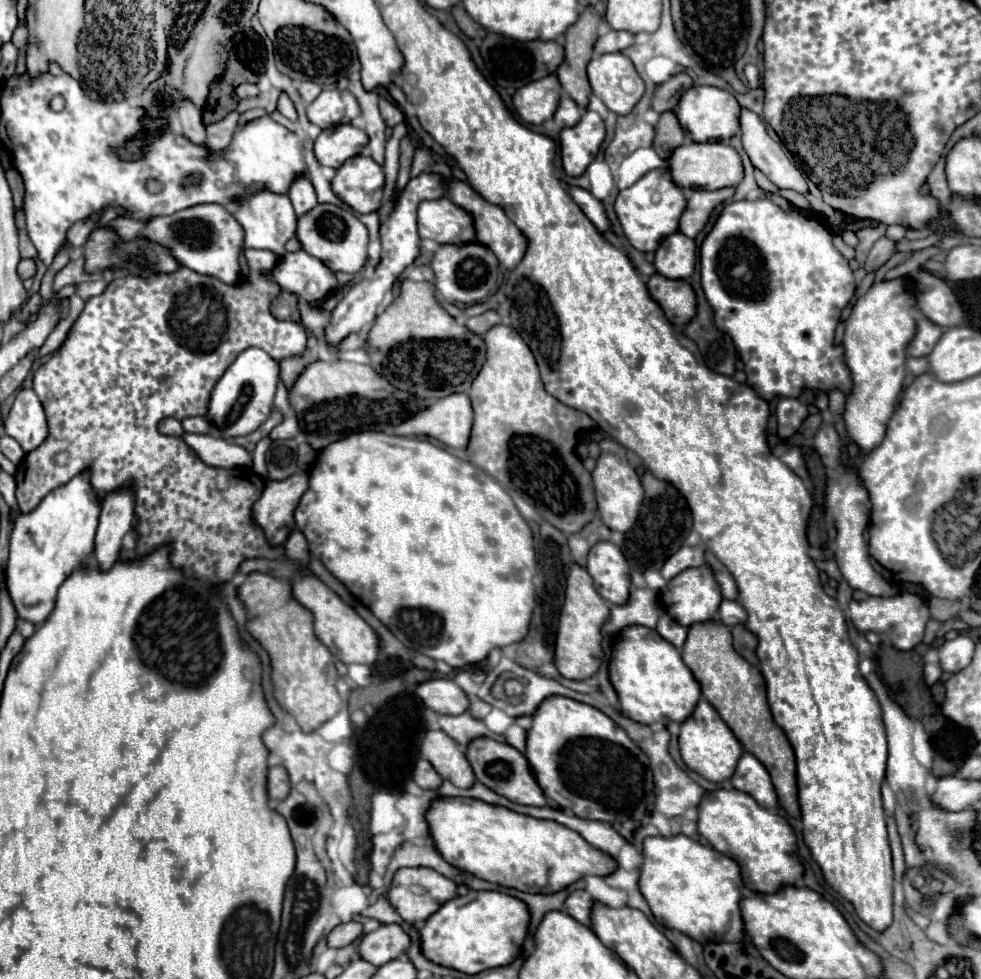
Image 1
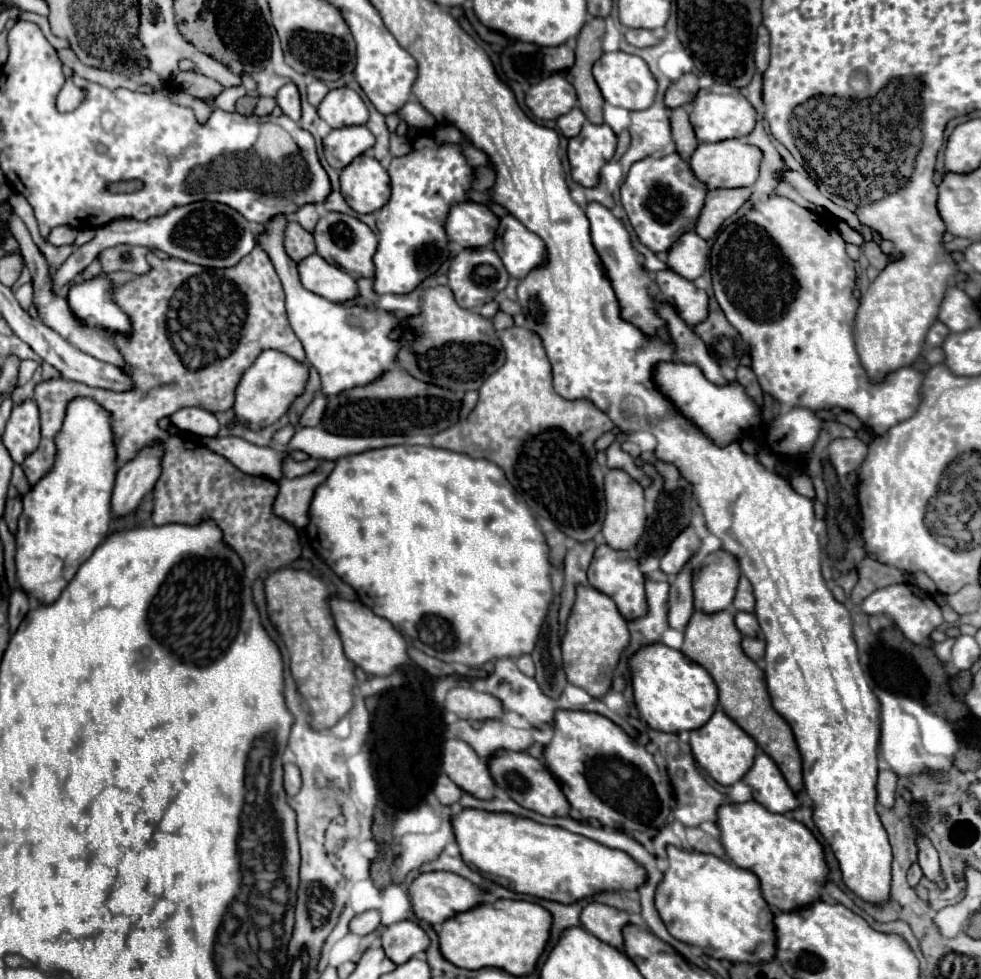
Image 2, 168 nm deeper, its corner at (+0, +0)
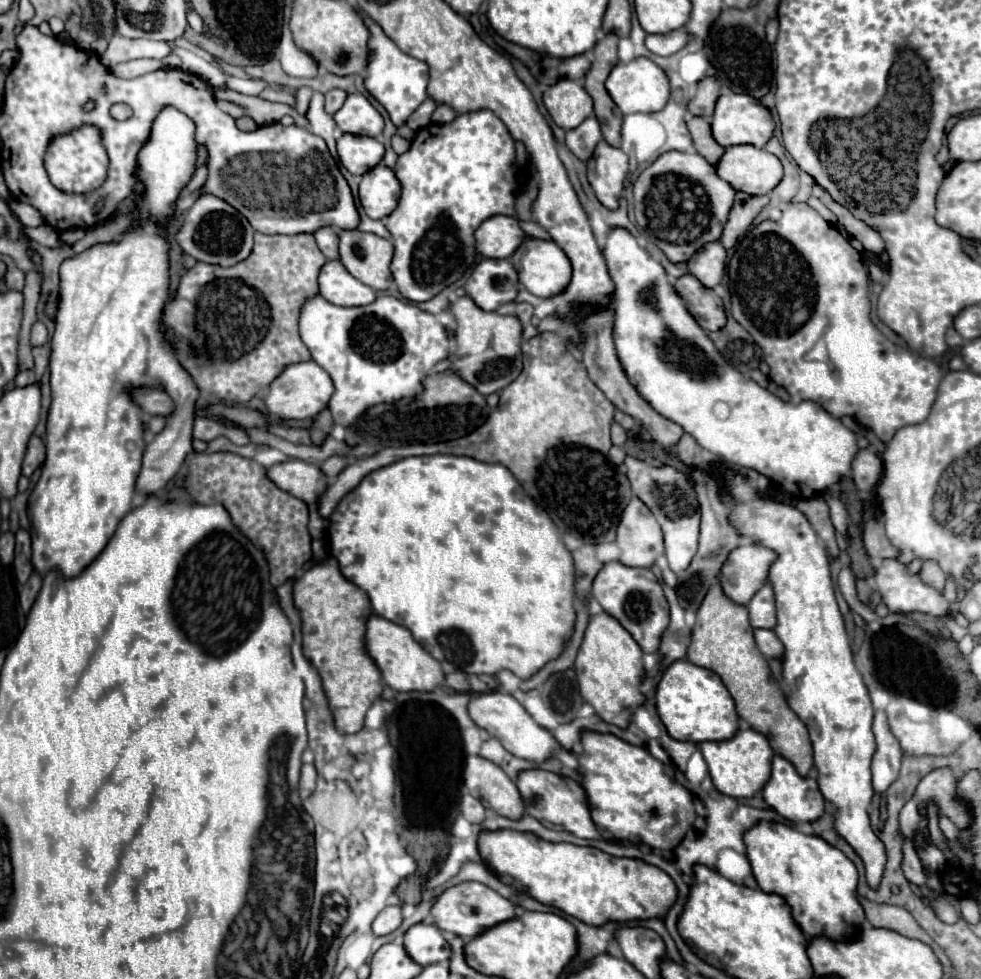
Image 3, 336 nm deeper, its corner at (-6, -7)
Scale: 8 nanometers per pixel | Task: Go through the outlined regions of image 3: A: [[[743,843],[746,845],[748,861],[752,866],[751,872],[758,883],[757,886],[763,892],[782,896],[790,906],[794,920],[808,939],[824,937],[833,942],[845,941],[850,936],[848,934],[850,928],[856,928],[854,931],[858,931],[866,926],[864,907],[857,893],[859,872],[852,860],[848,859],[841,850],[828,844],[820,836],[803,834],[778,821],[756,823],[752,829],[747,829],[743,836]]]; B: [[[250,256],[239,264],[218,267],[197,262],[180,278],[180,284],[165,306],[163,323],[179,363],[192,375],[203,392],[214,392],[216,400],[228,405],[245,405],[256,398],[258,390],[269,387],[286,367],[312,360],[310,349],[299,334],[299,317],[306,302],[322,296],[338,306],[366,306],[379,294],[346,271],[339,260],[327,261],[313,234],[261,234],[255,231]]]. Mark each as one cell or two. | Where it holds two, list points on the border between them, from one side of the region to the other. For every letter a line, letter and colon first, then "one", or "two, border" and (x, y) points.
A: one
B: two, border (327, 261), (318, 272), (319, 294)

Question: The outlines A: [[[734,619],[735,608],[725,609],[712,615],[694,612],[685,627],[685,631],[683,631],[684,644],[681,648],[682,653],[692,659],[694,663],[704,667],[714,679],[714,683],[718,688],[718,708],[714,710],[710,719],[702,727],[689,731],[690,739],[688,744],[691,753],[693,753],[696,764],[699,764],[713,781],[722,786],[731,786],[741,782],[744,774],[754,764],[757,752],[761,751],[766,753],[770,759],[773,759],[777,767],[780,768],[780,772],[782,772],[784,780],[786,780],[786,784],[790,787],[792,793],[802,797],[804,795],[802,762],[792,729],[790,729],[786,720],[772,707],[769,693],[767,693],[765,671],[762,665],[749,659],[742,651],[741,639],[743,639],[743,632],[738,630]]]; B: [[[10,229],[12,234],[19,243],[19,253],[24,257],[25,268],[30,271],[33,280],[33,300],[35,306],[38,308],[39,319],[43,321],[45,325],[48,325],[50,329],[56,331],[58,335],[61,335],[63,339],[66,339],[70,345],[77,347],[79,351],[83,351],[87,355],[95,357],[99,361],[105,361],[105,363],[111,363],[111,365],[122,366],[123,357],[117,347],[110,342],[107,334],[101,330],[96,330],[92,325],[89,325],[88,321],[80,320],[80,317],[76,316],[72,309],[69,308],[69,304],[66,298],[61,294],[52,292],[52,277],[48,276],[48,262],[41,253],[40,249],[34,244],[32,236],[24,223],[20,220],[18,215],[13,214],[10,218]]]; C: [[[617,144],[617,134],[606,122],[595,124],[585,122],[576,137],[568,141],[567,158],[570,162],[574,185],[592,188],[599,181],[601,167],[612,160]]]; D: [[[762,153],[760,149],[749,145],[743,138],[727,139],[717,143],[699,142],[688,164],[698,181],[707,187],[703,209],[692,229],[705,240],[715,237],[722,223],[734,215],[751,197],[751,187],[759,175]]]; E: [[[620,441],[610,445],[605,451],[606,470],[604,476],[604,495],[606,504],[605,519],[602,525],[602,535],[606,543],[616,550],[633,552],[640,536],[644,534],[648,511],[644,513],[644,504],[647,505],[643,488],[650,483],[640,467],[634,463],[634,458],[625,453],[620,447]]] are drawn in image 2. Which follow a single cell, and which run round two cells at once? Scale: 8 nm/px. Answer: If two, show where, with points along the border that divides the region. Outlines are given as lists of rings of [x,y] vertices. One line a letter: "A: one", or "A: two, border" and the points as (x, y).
A: two, border (718, 707), (754, 741), (760, 750)
B: one
C: one
D: two, border (751, 186), (729, 187), (707, 190)
E: two, border (606, 468), (621, 468), (643, 487)

